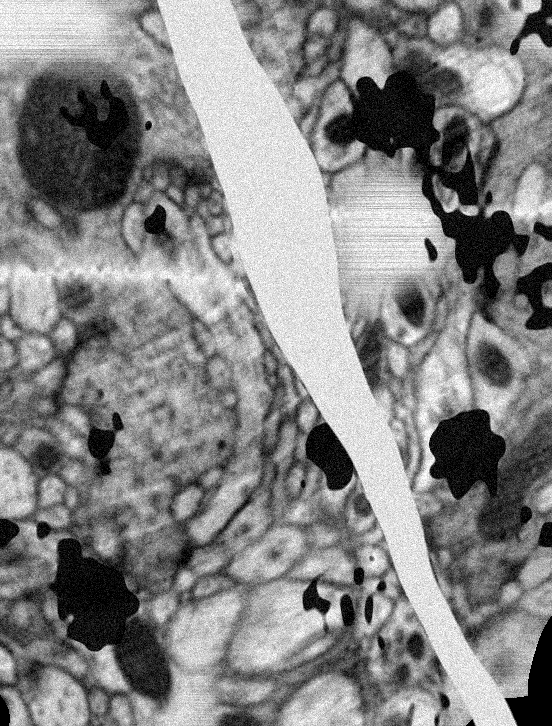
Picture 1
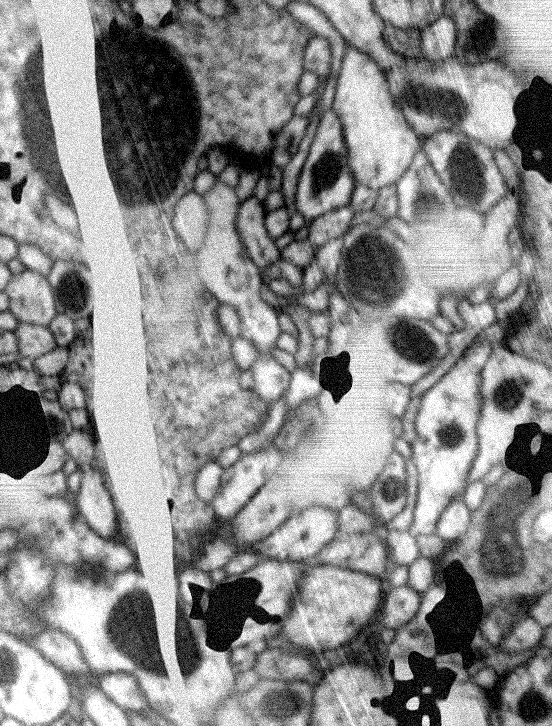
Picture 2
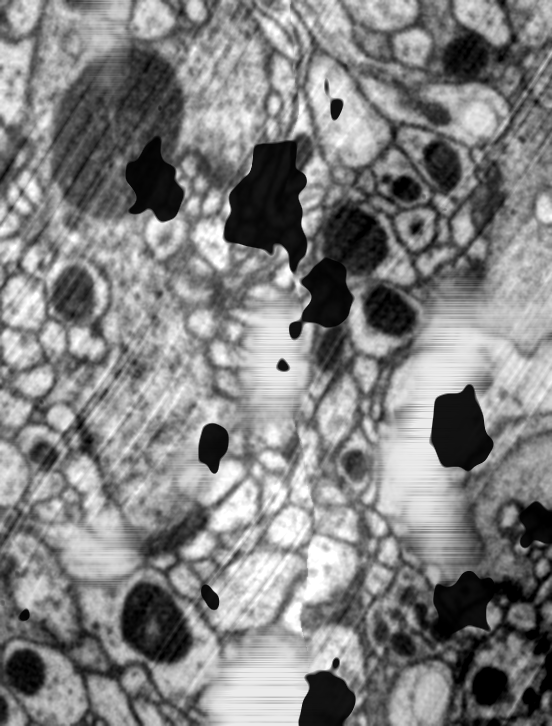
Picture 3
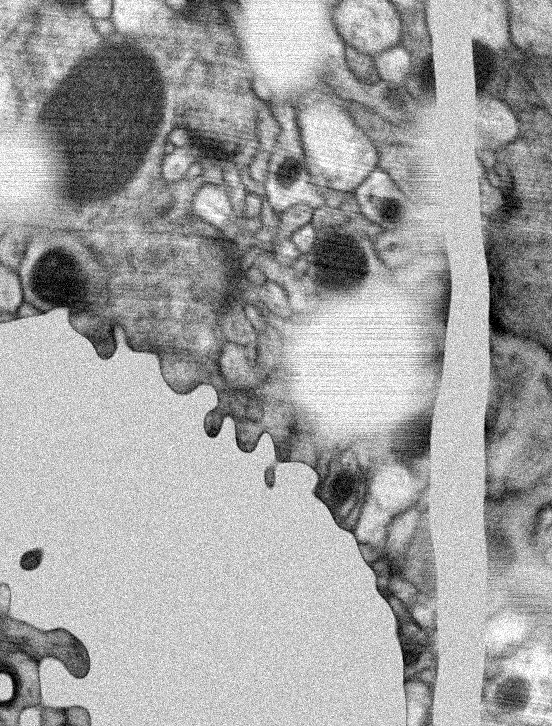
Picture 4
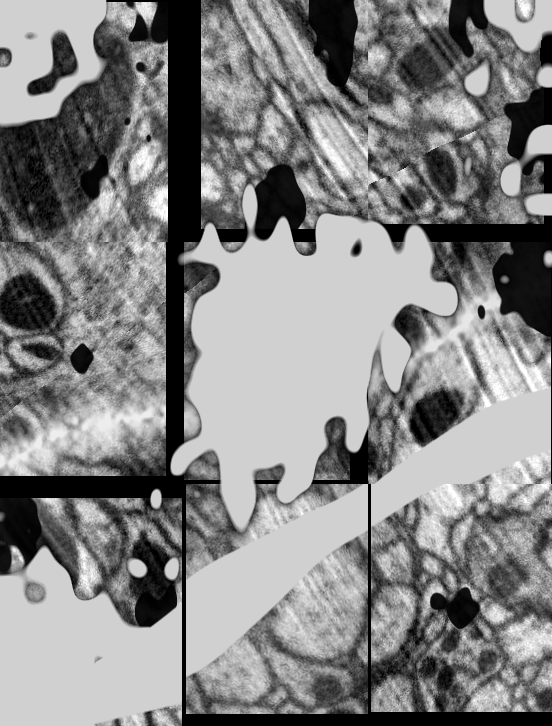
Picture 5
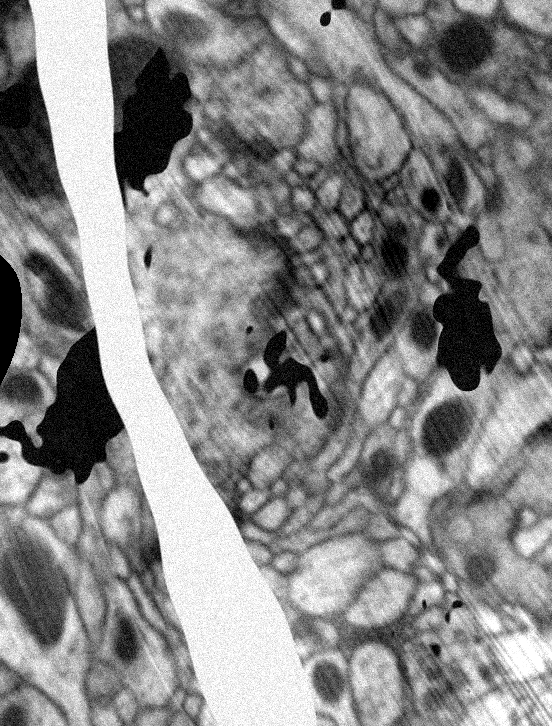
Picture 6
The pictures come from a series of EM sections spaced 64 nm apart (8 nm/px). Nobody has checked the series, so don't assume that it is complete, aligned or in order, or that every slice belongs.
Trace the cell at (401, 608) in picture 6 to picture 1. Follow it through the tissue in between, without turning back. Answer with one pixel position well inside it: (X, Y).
(295, 625)

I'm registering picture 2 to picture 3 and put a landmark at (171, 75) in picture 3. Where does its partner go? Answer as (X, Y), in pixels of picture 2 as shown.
(183, 69)

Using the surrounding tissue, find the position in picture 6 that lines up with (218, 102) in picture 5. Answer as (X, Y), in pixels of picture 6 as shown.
(255, 127)

